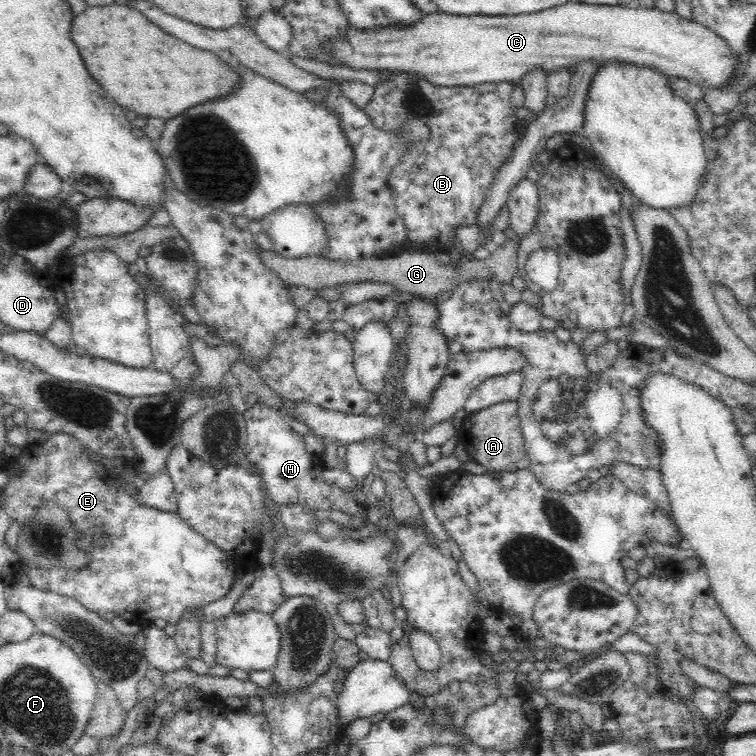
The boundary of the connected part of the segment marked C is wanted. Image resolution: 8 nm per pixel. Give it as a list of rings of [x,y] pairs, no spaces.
[[[570,1],[544,12],[508,16],[451,15],[435,12],[421,16],[410,27],[376,27],[358,31],[349,27],[343,39],[334,39],[325,48],[331,48],[335,60],[350,68],[364,70],[389,70],[389,72],[414,72],[436,86],[474,86],[484,83],[509,82],[518,84],[530,71],[540,69],[548,76],[562,69],[572,70],[584,61],[596,61],[598,68],[606,63],[632,63],[649,68],[668,77],[690,80],[704,89],[718,88],[732,80],[736,55],[713,30],[696,21],[688,21],[675,11],[664,12],[639,5],[623,4],[600,6]]]

